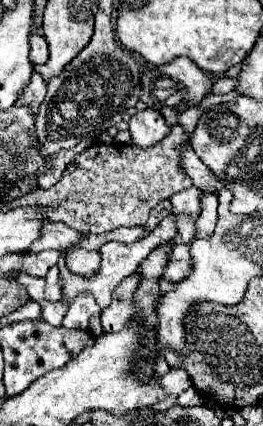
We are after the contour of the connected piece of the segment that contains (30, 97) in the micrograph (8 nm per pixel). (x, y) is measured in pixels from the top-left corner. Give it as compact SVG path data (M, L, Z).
M33 73L29 85L27 85L27 89L23 89L19 101L27 103L33 109L33 113L37 113L39 105L45 99L45 89L47 89L47 83L43 81L43 77L39 77L39 73Z

